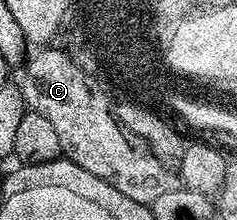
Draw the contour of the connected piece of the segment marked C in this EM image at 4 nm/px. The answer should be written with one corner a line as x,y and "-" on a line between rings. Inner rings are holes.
40,48
35,53
22,66
24,100
29,111
50,120
63,157
86,168
86,172
94,172
94,176
102,176
106,184
114,184
114,188
118,188
122,196
130,196
130,200
150,204
162,196
162,192
175,188
178,178
167,161
156,162
156,158
148,154
148,144
143,139
124,131
122,123
111,120
105,99
92,91
68,59
55,54
52,48

